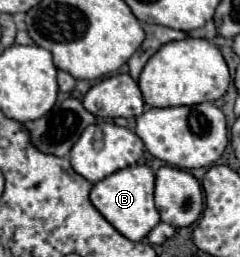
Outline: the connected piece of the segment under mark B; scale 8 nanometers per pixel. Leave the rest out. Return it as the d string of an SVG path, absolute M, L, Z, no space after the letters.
M147 165L125 167L93 185L91 203L123 237L131 241L143 241L149 229L153 229L153 225L161 221L153 203L153 185L155 175Z

